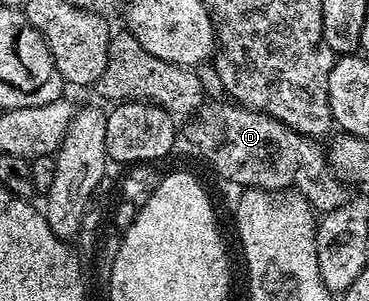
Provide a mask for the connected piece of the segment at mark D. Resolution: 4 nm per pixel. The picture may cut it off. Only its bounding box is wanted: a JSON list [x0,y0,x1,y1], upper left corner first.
[189,100,347,214]

